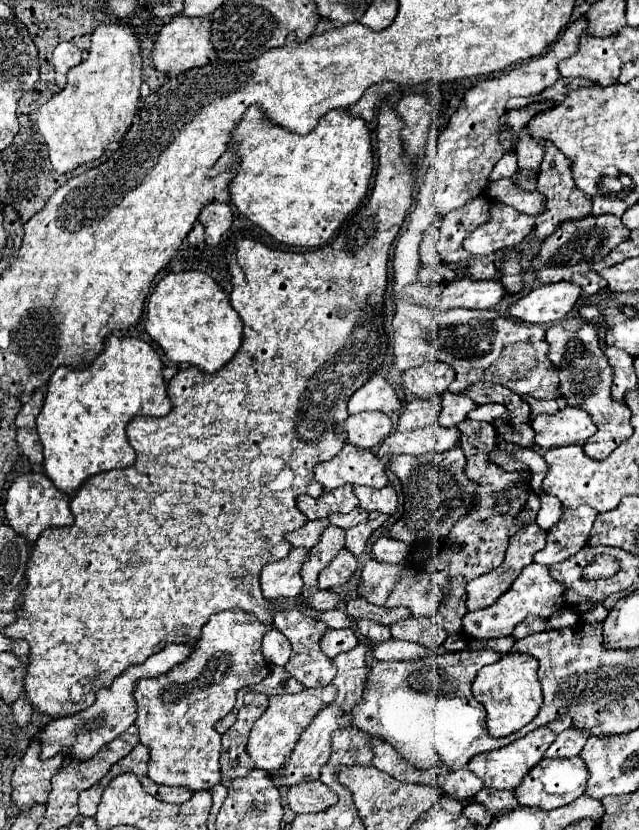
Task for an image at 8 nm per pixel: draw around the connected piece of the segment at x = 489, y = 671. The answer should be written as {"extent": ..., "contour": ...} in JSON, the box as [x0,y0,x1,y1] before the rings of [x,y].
{"extent":[472,653,542,737],"contour":[[[506,653],[496,663],[486,665],[478,671],[472,683],[472,693],[488,713],[486,723],[488,723],[488,733],[492,737],[504,737],[522,729],[538,713],[542,705],[542,691],[538,685],[536,671],[538,671],[538,659],[528,653]]]}

